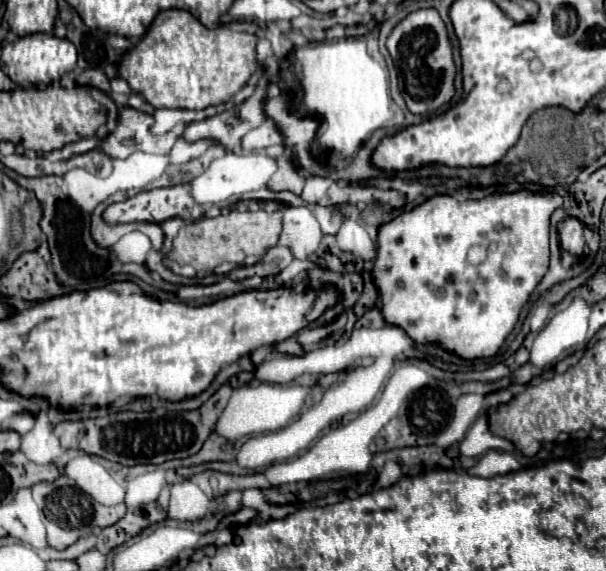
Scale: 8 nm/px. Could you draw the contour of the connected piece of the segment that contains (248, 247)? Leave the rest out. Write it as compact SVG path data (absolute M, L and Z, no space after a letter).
M264 210L258 212L236 212L222 214L218 218L202 218L200 222L190 222L180 228L178 236L172 242L172 250L168 258L178 264L190 264L196 270L212 272L216 266L224 262L242 264L246 256L260 256L262 250L276 246L282 230L282 214L268 214Z

